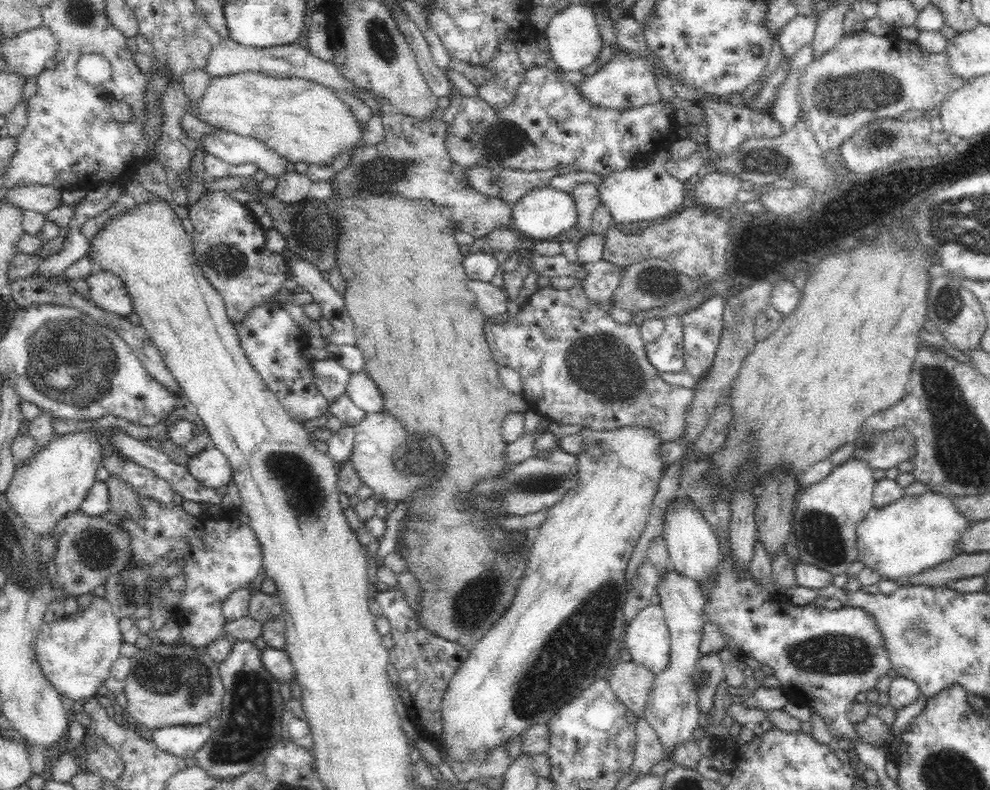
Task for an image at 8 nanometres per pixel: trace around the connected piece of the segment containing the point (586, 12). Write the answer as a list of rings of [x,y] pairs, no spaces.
[[[567,3],[552,16],[544,28],[550,48],[547,55],[553,59],[561,72],[581,71],[592,62],[597,61],[603,42],[596,26],[598,24],[594,17],[594,10],[592,11],[590,5],[586,4]]]

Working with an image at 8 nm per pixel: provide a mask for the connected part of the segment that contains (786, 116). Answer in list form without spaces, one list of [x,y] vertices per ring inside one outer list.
[[[806,45],[793,56],[787,75],[777,88],[777,97],[771,111],[774,120],[782,125],[785,132],[790,131],[799,120],[798,89],[801,85],[801,76],[804,68],[812,61],[812,47]]]

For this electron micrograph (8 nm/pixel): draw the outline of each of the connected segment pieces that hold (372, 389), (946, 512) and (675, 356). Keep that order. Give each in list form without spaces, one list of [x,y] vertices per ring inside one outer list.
[[[365,371],[351,373],[345,394],[364,411],[364,414],[383,410],[383,399],[374,380]]]
[[[926,490],[920,495],[904,495],[886,506],[873,508],[861,522],[857,528],[858,560],[868,568],[876,570],[881,577],[890,580],[917,575],[962,553],[959,548],[962,534],[972,523],[973,520],[970,520],[967,514],[964,516],[964,513],[955,507],[953,497],[932,490]]]
[[[670,316],[662,336],[645,346],[648,361],[662,373],[681,373],[685,371],[683,324],[678,316]]]

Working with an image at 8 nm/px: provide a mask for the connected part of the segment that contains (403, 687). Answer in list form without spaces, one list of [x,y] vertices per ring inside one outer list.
[[[400,587],[389,588],[375,597],[382,607],[383,615],[389,620],[389,634],[394,641],[389,649],[389,662],[398,674],[398,681],[394,684],[395,691],[420,738],[437,744],[443,739],[441,699],[449,689],[454,673],[457,673],[461,664],[470,656],[470,648],[428,633],[426,627],[418,625],[416,613],[406,604],[404,597],[404,591]]]

